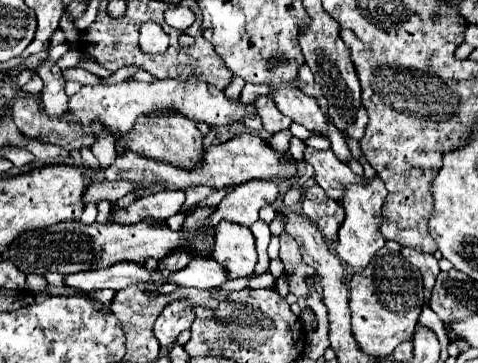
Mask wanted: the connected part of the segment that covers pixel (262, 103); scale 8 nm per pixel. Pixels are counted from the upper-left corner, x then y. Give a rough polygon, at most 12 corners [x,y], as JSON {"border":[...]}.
{"border":[[257,98],[263,128],[269,134],[289,130],[291,118],[277,110],[271,98]]}

